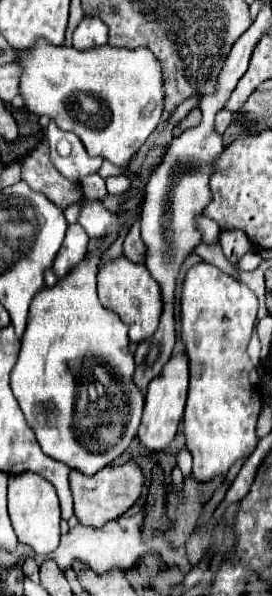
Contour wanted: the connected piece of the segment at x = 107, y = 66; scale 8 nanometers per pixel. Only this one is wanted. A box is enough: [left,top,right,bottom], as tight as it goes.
[18,40,162,180]

